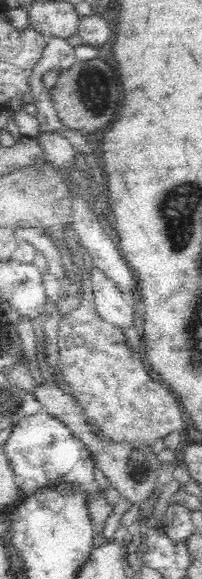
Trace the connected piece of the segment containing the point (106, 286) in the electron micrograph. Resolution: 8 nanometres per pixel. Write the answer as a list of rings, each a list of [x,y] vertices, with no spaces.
[[[97,267],[91,271],[90,276],[86,276],[86,280],[90,282],[91,290],[94,293],[95,307],[100,317],[107,323],[118,327],[123,333],[135,331],[137,323],[135,323],[135,305],[132,301],[126,298],[117,289],[117,286]]]

